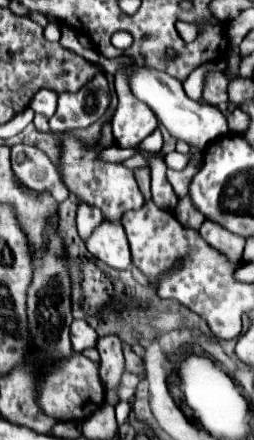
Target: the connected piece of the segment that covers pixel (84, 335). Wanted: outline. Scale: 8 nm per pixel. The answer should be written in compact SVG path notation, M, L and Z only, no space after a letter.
M74 320L70 326L70 338L72 338L72 348L76 352L82 352L90 346L96 346L98 334L84 320Z

